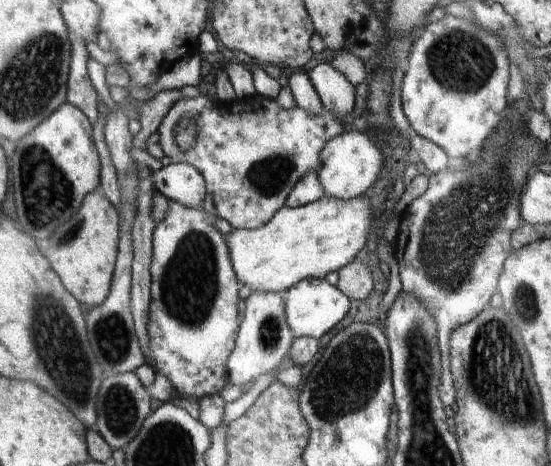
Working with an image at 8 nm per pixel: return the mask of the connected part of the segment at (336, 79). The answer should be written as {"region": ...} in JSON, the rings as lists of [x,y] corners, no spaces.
{"region":[[[325,62],[317,64],[307,73],[324,110],[341,120],[352,113],[355,107],[355,87],[338,70]]]}

